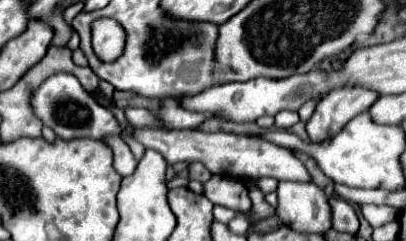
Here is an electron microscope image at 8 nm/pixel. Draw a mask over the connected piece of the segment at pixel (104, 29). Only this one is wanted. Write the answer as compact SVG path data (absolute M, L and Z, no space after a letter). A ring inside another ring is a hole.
M102 17L92 23L92 49L100 61L116 61L124 51L126 33L116 19Z

